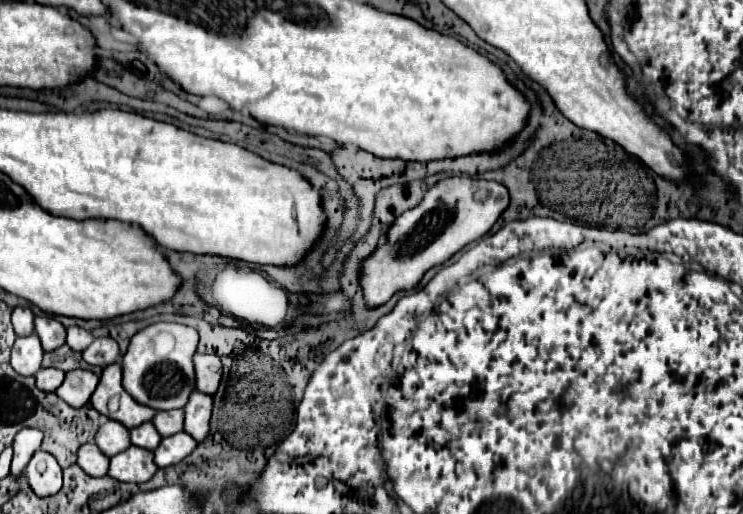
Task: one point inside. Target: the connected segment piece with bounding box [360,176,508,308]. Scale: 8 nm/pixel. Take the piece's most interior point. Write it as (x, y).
(456, 211)

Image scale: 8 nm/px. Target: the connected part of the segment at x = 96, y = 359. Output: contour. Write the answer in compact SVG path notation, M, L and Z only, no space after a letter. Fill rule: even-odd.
M96 338L84 352L82 358L90 364L90 366L100 366L106 368L110 364L116 364L120 356L118 344L112 338Z

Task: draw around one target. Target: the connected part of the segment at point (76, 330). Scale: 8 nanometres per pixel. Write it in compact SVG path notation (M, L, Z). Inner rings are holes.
M70 326L70 328L68 328L66 344L68 344L72 350L82 352L92 340L94 340L94 336L92 336L88 330L84 330L84 328L80 328L80 326Z

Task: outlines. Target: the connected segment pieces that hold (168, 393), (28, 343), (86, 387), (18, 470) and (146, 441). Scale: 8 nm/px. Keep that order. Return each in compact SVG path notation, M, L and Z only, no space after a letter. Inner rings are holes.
M158 322L152 324L138 334L132 336L128 352L122 358L122 386L124 390L140 404L150 406L154 410L174 410L174 408L184 408L186 400L190 398L190 392L196 390L196 380L194 380L194 362L192 356L196 354L198 346L198 332L190 326L174 324L174 322Z
M36 334L24 336L24 338L16 338L14 348L12 348L12 368L22 374L22 376L34 376L40 370L40 362L42 362L42 346Z
M72 370L66 374L56 394L72 408L82 408L88 404L96 386L98 386L98 376L94 376L88 370Z
M24 428L16 434L14 438L14 458L12 458L12 468L10 468L10 474L12 476L22 476L24 470L26 470L26 464L30 462L32 454L40 448L40 442L42 442L42 432L36 430L36 428Z
M146 422L146 424L138 426L138 428L132 428L130 434L132 434L132 444L134 446L140 446L144 450L158 448L158 444L162 440L162 436L158 434L158 430L150 422Z

